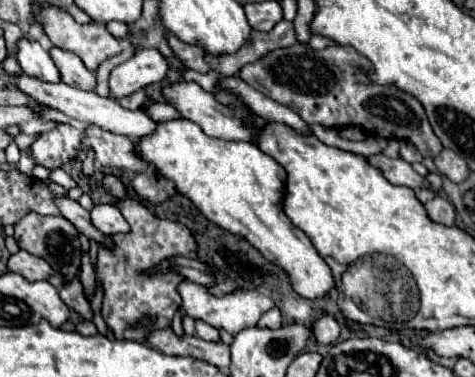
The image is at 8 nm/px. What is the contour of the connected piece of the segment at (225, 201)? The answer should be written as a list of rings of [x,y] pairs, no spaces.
[[[176,119],[176,121],[168,121],[168,123],[158,123],[158,129],[150,137],[144,137],[138,143],[138,153],[148,163],[156,165],[156,169],[162,175],[170,177],[176,183],[178,191],[182,195],[186,195],[200,209],[202,215],[206,215],[216,225],[228,229],[230,233],[242,235],[266,259],[274,261],[284,271],[288,271],[288,275],[292,277],[294,289],[302,297],[318,299],[318,297],[324,297],[326,293],[330,293],[330,289],[334,287],[330,267],[322,261],[322,257],[318,255],[318,251],[306,237],[306,233],[302,233],[298,227],[294,227],[282,209],[284,179],[280,177],[280,173],[286,173],[286,171],[270,155],[262,153],[258,149],[258,145],[248,143],[248,141],[224,141],[224,139],[208,137],[196,123],[192,123],[188,119]]]

